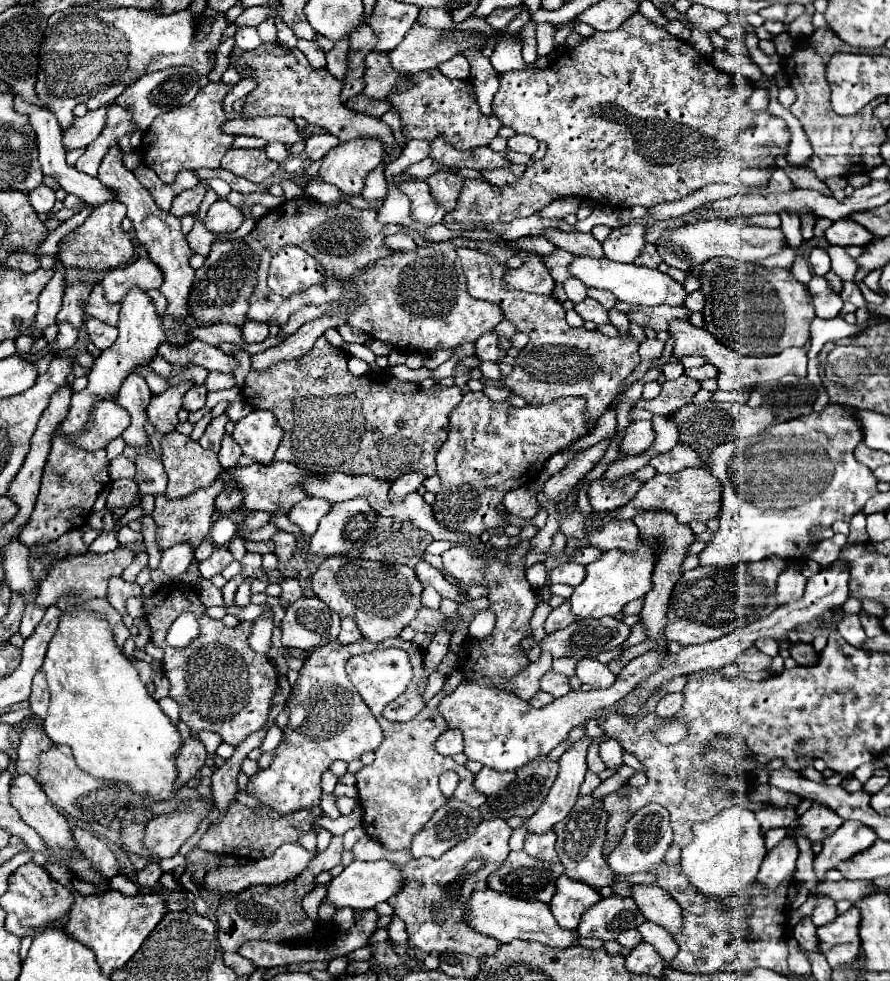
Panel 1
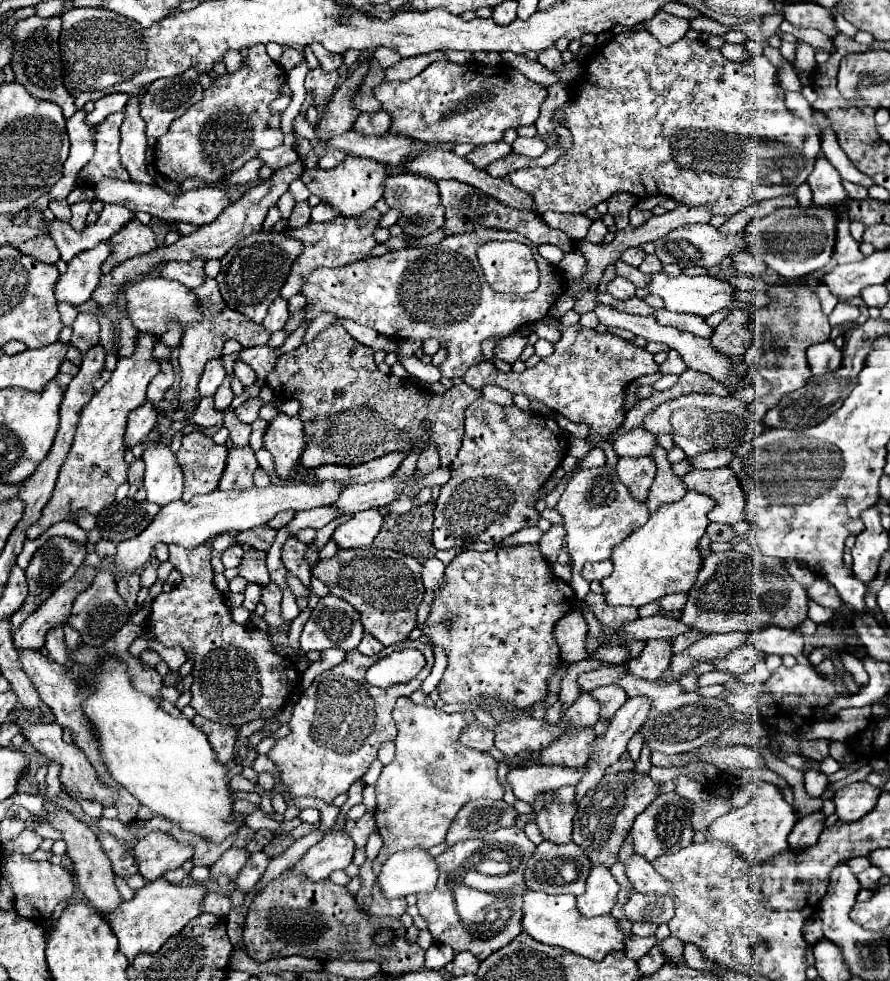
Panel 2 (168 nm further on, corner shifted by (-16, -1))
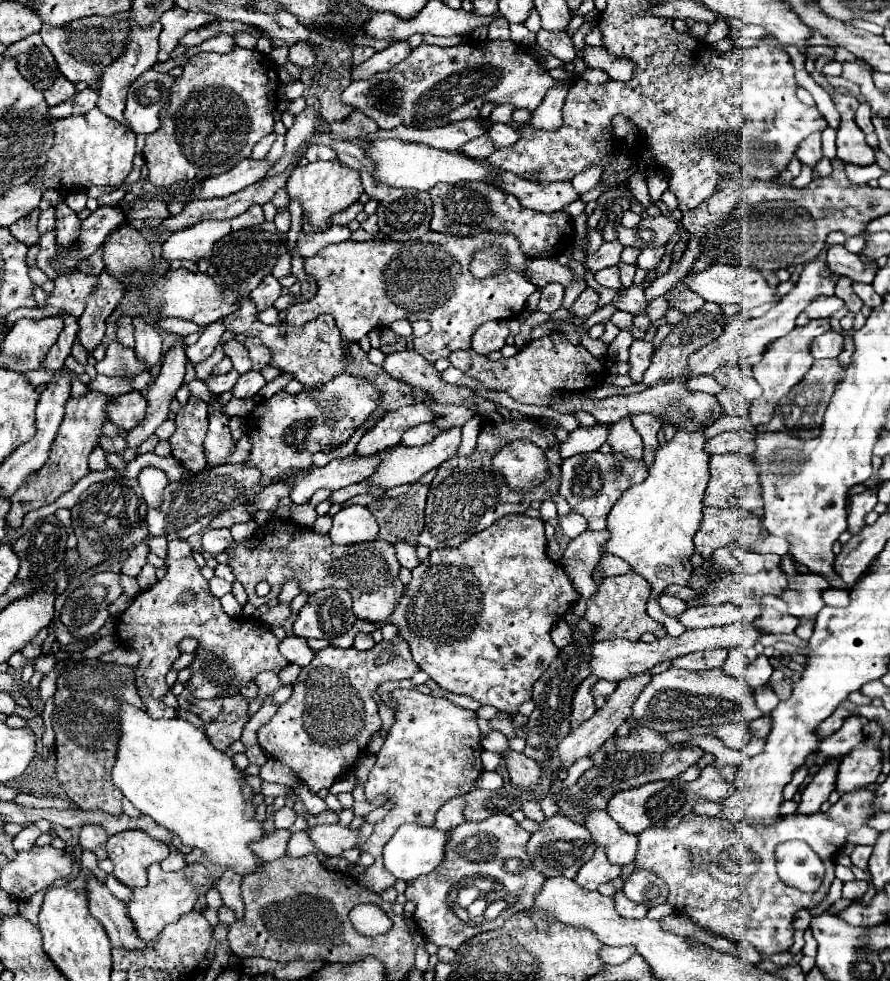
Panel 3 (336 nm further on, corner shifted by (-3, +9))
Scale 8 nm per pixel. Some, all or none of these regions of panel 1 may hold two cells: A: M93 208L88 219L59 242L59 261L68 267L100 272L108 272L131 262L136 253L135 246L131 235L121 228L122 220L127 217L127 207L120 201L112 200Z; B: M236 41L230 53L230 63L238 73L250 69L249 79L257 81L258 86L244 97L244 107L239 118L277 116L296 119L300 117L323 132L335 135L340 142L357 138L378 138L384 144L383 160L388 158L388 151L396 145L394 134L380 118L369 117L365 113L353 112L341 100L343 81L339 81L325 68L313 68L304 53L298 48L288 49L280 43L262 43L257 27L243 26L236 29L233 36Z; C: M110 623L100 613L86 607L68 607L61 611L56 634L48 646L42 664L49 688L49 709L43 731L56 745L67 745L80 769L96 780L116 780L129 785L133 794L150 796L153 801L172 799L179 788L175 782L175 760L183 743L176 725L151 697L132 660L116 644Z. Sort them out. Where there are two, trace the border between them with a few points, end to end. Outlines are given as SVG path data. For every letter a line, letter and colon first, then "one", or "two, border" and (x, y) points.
A: one
B: two, border (261, 43), (251, 50), (244, 50), (238, 46), (235, 47)
C: one

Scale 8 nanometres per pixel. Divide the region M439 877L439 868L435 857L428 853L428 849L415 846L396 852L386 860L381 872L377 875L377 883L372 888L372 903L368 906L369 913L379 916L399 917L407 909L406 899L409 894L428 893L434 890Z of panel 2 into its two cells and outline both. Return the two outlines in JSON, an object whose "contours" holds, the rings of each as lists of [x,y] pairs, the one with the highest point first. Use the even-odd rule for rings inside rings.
{"contours":[[[[415,846],[392,854],[377,875],[377,883],[386,898],[400,898],[434,890],[438,877],[435,857]]],[[[378,883],[372,888],[372,903],[368,906],[369,913],[379,916],[399,917],[407,909],[405,897],[386,898]]]]}

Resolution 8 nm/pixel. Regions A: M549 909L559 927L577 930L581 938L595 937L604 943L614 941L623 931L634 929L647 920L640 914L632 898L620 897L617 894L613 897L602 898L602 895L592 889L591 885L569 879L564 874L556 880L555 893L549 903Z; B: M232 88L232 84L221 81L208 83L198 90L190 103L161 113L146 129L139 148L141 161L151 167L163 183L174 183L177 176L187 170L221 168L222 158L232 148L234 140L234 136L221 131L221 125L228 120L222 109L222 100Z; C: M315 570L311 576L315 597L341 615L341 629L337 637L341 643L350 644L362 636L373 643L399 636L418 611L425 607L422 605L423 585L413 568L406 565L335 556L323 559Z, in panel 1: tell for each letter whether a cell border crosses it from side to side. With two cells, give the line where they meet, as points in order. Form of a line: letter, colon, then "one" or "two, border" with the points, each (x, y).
A: two, border (603, 898), (600, 898), (581, 915), (576, 927), (577, 929)
B: one
C: two, border (341, 616), (350, 617), (362, 635)

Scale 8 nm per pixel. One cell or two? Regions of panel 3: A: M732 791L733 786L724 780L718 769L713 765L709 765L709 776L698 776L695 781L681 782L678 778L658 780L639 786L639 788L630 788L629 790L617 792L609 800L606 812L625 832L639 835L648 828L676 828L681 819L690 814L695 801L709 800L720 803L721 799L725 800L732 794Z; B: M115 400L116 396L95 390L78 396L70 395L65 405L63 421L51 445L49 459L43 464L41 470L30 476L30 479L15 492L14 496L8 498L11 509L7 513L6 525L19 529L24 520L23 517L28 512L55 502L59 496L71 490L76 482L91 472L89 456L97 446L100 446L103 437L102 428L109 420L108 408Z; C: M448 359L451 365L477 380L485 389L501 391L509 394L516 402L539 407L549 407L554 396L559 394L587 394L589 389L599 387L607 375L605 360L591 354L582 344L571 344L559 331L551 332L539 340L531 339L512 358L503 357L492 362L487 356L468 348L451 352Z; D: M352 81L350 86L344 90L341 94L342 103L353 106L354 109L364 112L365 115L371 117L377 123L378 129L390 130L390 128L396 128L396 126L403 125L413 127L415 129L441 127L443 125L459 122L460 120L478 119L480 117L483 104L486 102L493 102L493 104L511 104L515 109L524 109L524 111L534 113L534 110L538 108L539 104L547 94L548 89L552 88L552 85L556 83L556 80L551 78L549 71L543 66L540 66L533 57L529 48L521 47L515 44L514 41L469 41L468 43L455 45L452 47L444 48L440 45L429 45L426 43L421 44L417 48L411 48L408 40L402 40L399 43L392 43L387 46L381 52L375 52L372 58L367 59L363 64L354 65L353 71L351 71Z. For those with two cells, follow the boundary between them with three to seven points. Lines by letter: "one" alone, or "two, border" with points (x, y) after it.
A: one
B: one
C: one
D: two, border (413, 48), (409, 55), (389, 70), (378, 71), (370, 78), (352, 81)

